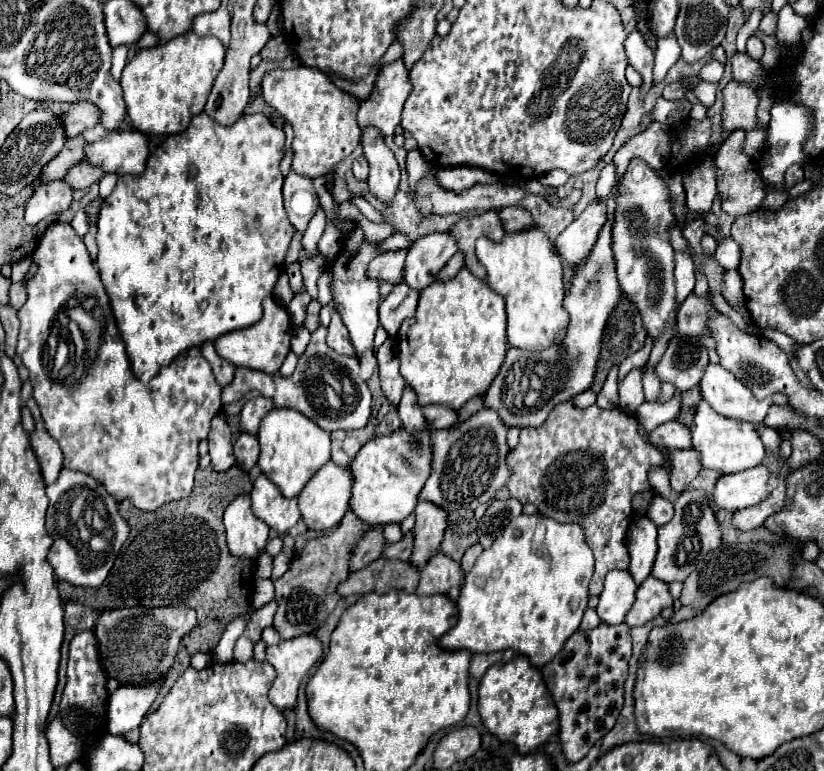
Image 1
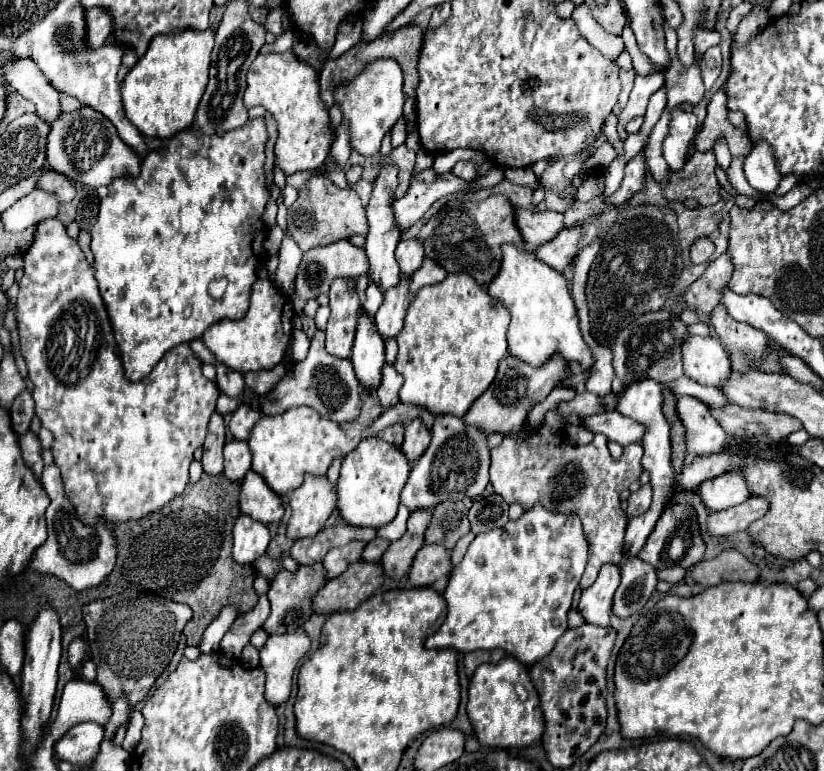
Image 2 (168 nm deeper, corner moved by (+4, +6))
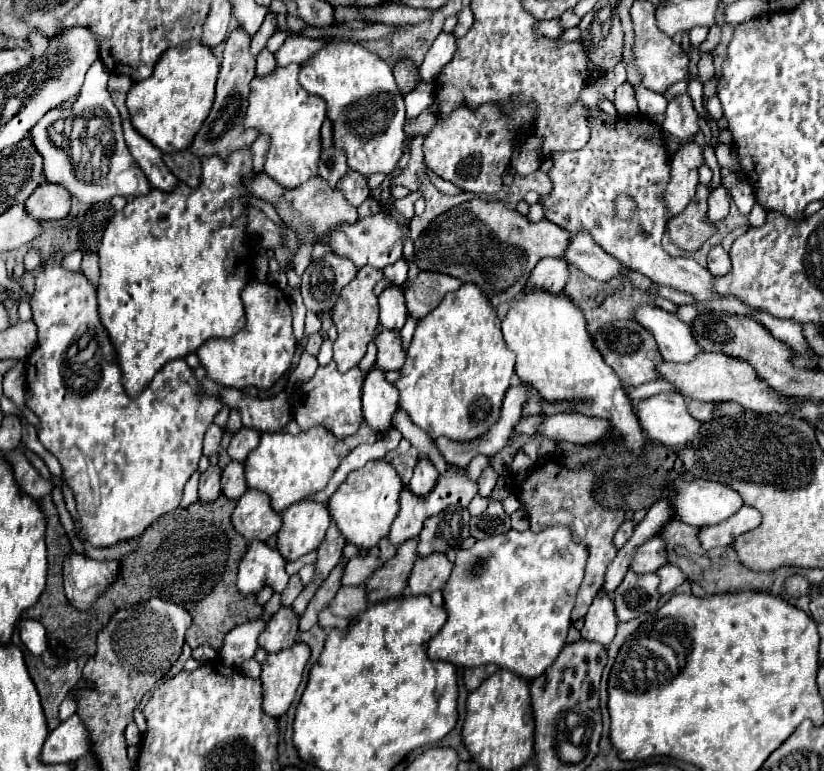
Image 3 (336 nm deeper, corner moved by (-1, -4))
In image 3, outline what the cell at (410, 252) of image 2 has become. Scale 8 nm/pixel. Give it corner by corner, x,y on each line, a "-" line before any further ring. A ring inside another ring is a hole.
399,259
397,263
385,267
385,269
383,269
383,275
385,275
389,281
393,281
395,285
403,285
403,283
407,281
407,269
409,269
409,267
407,267
405,259

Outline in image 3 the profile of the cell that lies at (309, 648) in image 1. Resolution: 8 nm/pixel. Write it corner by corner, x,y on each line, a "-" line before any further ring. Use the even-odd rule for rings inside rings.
295,643
289,649
267,655
261,665
263,685
263,711
271,717
287,713
295,691
301,683
303,669
309,661
309,645

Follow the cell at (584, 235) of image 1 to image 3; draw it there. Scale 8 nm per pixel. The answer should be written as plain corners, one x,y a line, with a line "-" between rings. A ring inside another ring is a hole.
545,257
535,265
525,291
541,289
547,293
561,293
565,287
565,279
569,277
569,265
557,257

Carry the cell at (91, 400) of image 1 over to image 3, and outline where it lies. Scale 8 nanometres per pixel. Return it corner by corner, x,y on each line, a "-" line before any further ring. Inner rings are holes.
63,255
49,259
35,281
31,307
39,341
25,365
25,405
37,415
37,437
59,459
75,495
79,515
75,533
93,547
111,547
139,537
153,521
179,507
183,487
197,471
203,435
223,403
217,397
201,395
201,385
183,359
165,365
165,387
153,383
137,399
131,399
121,385
115,349
99,321
97,291
81,273
65,271
61,259

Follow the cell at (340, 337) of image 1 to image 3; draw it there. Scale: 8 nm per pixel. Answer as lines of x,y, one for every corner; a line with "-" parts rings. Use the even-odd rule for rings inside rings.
361,267
357,271
357,277
347,287
341,289
339,299
333,307
333,323
339,333
337,341
333,343
333,351
335,351
333,359
341,373
359,365
359,361
367,353
367,345
375,337
375,329
379,325
379,301
377,301
377,295
373,293
373,289
381,279
383,279
383,271
379,271
375,267

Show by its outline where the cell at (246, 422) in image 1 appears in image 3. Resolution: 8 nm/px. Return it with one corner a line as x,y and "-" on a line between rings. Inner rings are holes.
243,427
239,433
233,435
231,445
227,447
227,455
229,455
233,461
243,463
243,461
247,459
247,455
257,447
257,443
259,443
259,433
253,431
253,429

